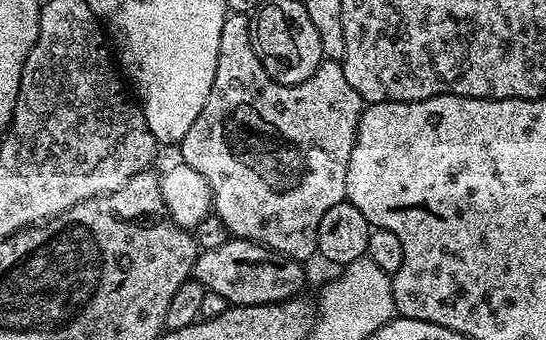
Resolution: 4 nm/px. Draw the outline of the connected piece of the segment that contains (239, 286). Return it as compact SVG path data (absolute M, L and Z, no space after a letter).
M228 238L224 242L224 246L220 246L216 250L199 251L192 276L207 292L224 294L224 298L232 306L235 304L267 304L277 300L293 300L301 293L298 291L306 284L306 272L302 268L305 267L299 261L271 248L265 248L262 244L251 240Z

